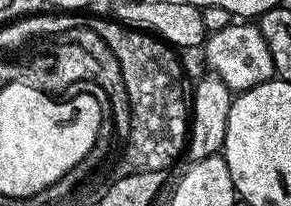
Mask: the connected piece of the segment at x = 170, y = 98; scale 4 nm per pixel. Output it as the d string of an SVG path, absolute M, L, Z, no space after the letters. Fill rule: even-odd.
M113 16L89 19L89 28L112 48L112 56L120 64L124 76L124 88L128 88L130 101L130 136L125 139L126 151L116 168L117 176L132 176L132 172L166 172L179 157L183 157L188 145L188 82L182 79L182 62L177 58L175 47L144 30L133 30Z

